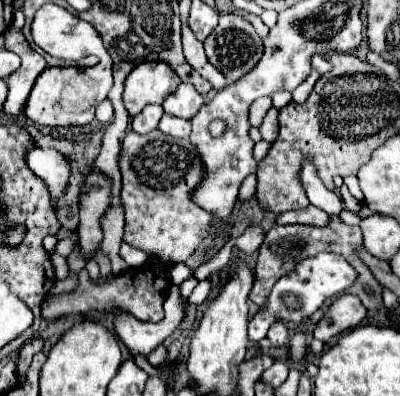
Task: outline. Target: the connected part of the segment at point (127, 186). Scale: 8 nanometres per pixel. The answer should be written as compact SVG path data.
M157 129L147 135L131 131L121 143L119 169L123 177L121 205L125 209L123 241L145 251L147 261L137 269L127 269L113 277L99 277L99 283L93 283L86 270L81 270L79 286L73 293L49 295L43 301L41 317L47 321L89 311L113 313L115 309L133 315L139 321L161 321L163 301L169 289L167 269L173 263L185 263L203 239L211 235L215 221L213 213L201 209L191 199L193 191L205 179L205 163L189 139L167 137Z

